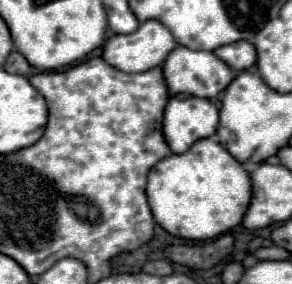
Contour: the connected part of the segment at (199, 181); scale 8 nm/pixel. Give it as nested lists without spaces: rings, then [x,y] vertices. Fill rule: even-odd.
[[[199,139],[189,151],[161,159],[149,173],[147,199],[155,221],[175,237],[213,239],[243,221],[251,201],[251,179],[223,145],[213,139]]]

